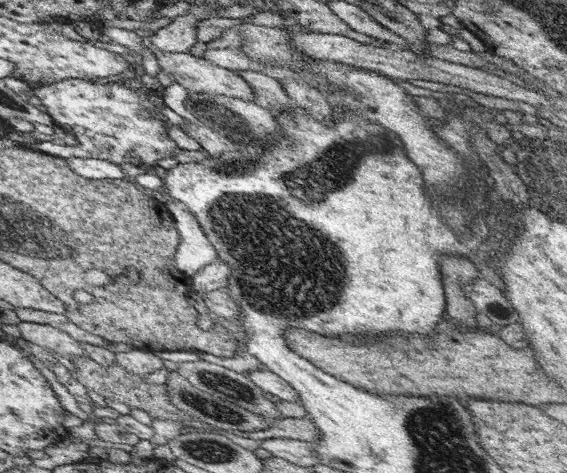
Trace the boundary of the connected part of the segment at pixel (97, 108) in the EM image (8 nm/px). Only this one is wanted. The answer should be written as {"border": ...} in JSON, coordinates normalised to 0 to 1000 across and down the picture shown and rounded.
{"border":[[[115,167],[104,173],[86,178],[86,182],[65,184],[60,201],[72,211],[85,239],[101,266],[132,285],[136,307],[104,307],[93,298],[72,298],[58,302],[49,311],[62,317],[92,328],[97,332],[118,334],[166,334],[192,340],[203,347],[231,347],[249,351],[270,351],[277,347],[277,338],[284,338],[295,330],[307,332],[307,321],[316,315],[312,302],[295,283],[295,266],[291,256],[273,252],[265,233],[284,237],[273,216],[265,214],[261,201],[265,195],[252,192],[250,186],[238,190],[226,186],[210,173],[196,173],[190,178],[168,175],[160,169],[146,167]]]}

